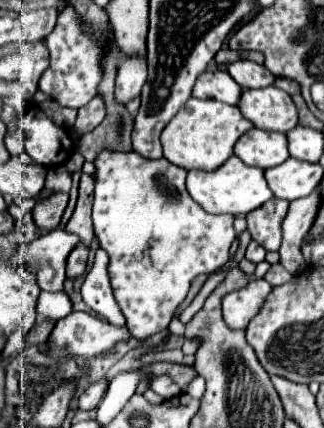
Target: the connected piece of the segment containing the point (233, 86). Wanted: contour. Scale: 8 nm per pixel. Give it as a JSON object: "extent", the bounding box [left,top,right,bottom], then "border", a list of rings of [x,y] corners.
{"extent":[193,71,241,105],"border":[[[203,71],[193,87],[193,97],[197,99],[215,99],[229,105],[237,105],[241,97],[241,87],[231,79],[227,71]]]}

